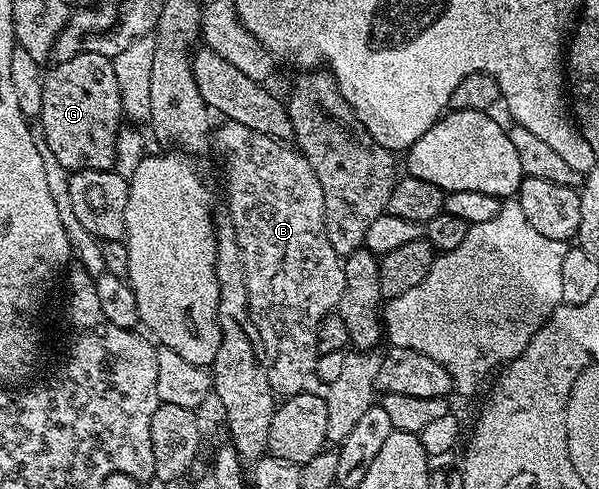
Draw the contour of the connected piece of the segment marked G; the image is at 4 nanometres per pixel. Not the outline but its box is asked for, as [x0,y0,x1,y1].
[40,52,124,172]

